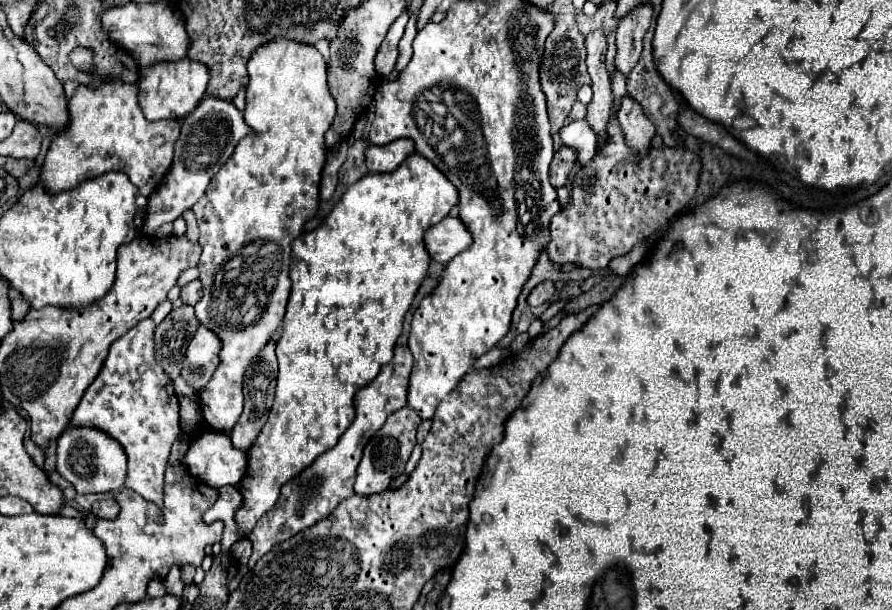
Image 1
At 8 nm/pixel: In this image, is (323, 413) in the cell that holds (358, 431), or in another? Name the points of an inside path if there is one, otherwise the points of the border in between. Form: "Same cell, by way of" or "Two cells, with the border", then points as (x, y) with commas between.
Two cells, with the border (308, 467), (322, 453), (329, 451), (338, 443), (346, 429), (350, 427), (356, 418), (355, 396), (366, 385), (369, 385), (376, 379)

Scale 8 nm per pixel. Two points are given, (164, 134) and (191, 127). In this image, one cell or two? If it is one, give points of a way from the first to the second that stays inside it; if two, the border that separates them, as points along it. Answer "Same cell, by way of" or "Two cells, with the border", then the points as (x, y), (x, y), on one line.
Two cells, with the border (147, 196), (150, 196), (160, 186), (162, 179), (167, 176), (167, 172), (172, 166), (175, 146), (181, 131), (181, 120)

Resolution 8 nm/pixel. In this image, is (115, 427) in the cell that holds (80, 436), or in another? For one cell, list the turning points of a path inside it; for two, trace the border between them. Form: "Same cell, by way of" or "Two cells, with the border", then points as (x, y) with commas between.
Two cells, with the border (70, 425), (97, 427), (124, 447), (127, 455), (127, 475), (123, 488)

